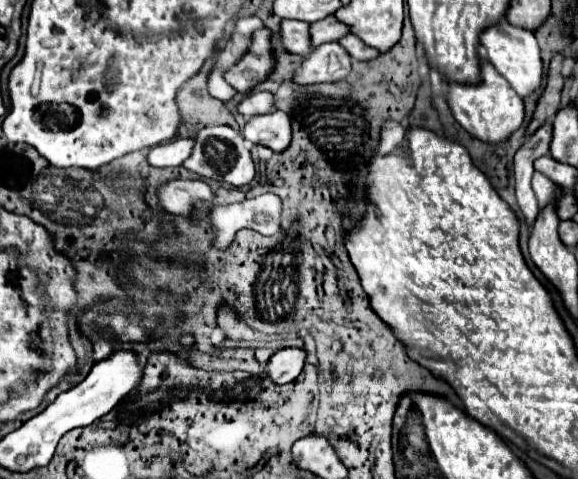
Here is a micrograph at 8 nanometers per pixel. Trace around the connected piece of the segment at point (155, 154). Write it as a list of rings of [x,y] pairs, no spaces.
[[[175,139],[153,147],[147,153],[147,163],[151,167],[179,167],[193,147],[193,139]]]

